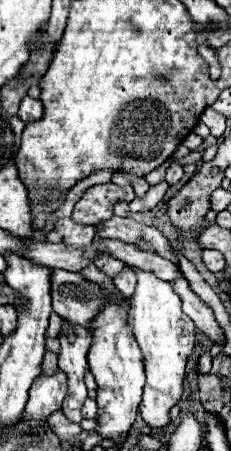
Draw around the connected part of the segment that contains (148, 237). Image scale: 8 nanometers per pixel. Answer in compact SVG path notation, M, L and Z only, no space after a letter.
M114 216L114 218L106 220L106 222L100 222L96 226L96 230L98 230L100 238L116 238L116 240L122 240L122 242L128 242L128 244L138 244L138 246L142 246L146 250L152 250L154 254L160 254L162 258L172 260L174 266L180 270L178 256L172 252L170 242L154 226L140 224L140 222L132 220L132 218Z

